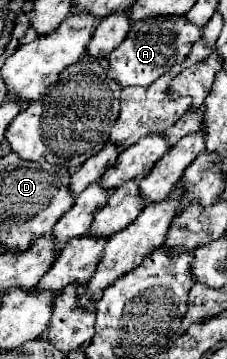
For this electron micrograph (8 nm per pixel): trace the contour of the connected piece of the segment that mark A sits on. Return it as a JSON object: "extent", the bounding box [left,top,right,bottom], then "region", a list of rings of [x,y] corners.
{"extent":[108,16,202,86],"region":[[[186,16],[172,18],[146,18],[134,22],[124,42],[108,54],[110,70],[108,76],[120,82],[120,86],[150,86],[156,78],[166,74],[174,64],[182,64],[194,42],[200,40],[202,28],[188,22]]]}

